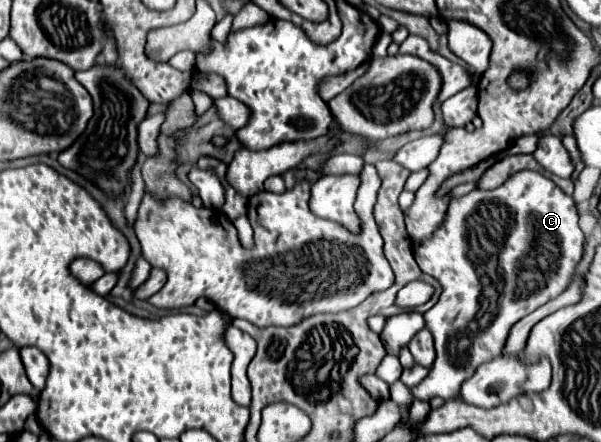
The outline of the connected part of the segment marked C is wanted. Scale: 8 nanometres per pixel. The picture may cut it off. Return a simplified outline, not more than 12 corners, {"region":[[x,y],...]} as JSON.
{"region":[[536,171],[454,199],[416,263],[458,397],[582,259],[574,199]]}

